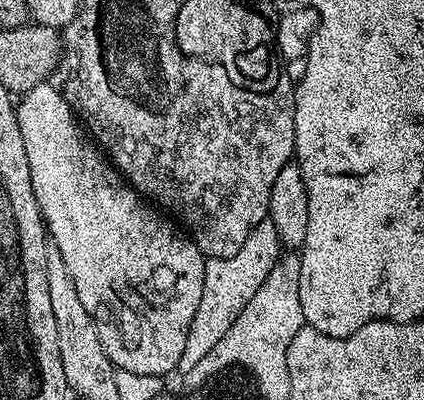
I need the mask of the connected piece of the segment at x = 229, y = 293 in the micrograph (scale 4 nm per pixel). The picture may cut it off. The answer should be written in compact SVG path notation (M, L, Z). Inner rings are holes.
M267 217L260 221L260 225L256 225L256 229L252 229L252 233L248 233L248 241L244 241L244 245L240 245L240 249L232 253L232 257L206 259L204 293L200 293L200 305L196 309L196 317L192 317L192 329L188 329L184 353L180 353L179 372L193 369L226 336L236 317L240 317L248 301L252 301L256 289L264 285L264 277L268 277L272 265L276 265L283 251L276 225L272 225L272 221Z

